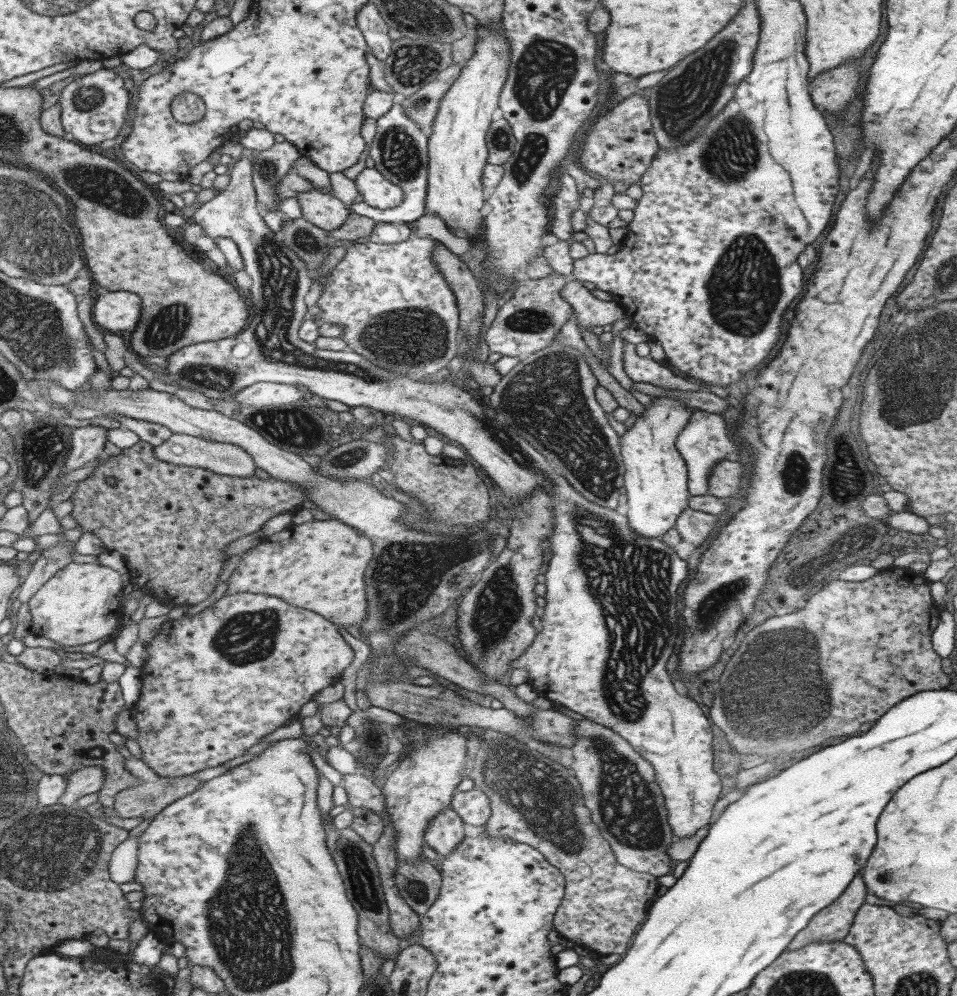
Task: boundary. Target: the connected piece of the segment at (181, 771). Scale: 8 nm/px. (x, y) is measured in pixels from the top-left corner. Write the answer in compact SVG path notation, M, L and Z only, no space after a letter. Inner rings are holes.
M236 593L221 597L209 607L197 612L195 616L183 616L179 620L168 620L161 626L155 626L150 631L151 641L144 644L147 658L140 666L139 678L141 688L138 700L131 709L132 719L137 726L136 742L141 749L143 764L146 764L159 777L182 777L199 772L204 768L220 765L242 754L243 750L256 744L260 738L273 732L275 728L290 717L295 716L300 708L321 688L334 684L339 680L340 672L349 666L353 658L353 651L344 642L335 625L331 625L325 618L311 611L299 609L283 603L283 600L265 594Z

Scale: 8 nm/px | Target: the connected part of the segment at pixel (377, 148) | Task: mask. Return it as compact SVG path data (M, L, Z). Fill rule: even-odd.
M391 104L391 109L375 124L375 136L369 147L369 157L379 171L391 184L398 186L403 193L403 200L389 210L373 208L355 208L354 214L371 219L373 222L405 223L415 222L423 213L426 195L428 138L419 131L419 127L405 115L401 104Z

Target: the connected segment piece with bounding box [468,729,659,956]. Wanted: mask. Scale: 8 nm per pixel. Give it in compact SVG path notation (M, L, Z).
M486 729L485 736L483 736L482 741L479 741L479 746L473 759L473 768L469 772L468 778L473 781L474 788L480 790L489 801L490 815L484 824L484 832L486 832L487 837L490 839L505 837L505 839L511 839L511 841L531 846L531 848L538 850L544 856L544 859L563 875L564 893L560 903L557 905L556 911L553 913L551 930L554 930L559 938L563 937L573 940L574 944L581 945L598 956L625 952L627 950L627 942L631 942L631 936L635 934L635 930L637 930L639 924L642 924L642 921L646 918L647 904L651 902L651 898L656 894L659 885L655 881L656 877L653 875L635 872L634 870L621 866L615 860L609 844L603 840L603 837L599 834L599 829L590 819L590 812L583 802L579 781L572 775L571 770L561 766L557 761L542 755L539 750L535 750L535 746L531 746L531 742L518 742L515 738L508 736L507 733Z

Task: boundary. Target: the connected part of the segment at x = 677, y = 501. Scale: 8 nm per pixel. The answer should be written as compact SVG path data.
M652 396L649 406L644 408L630 428L626 428L618 445L623 463L623 487L626 496L628 525L632 531L645 538L659 539L669 528L674 528L675 518L687 507L689 494L686 485L686 466L683 457L676 449L675 441L683 427L687 424L692 412L679 400L670 396Z

